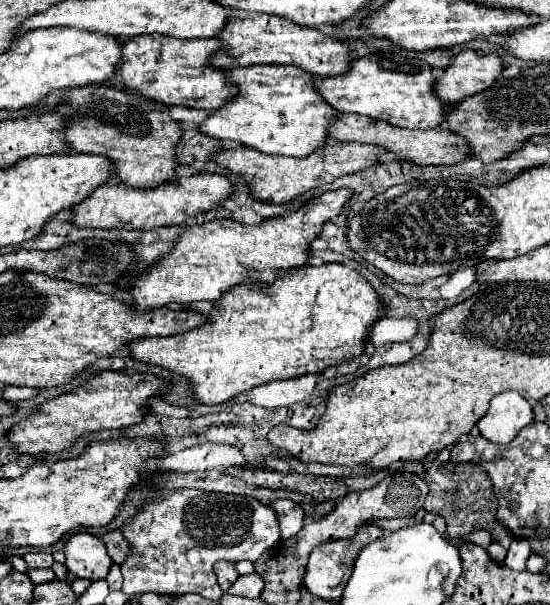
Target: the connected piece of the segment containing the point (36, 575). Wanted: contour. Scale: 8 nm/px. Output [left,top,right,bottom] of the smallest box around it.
[27,569,55,585]

